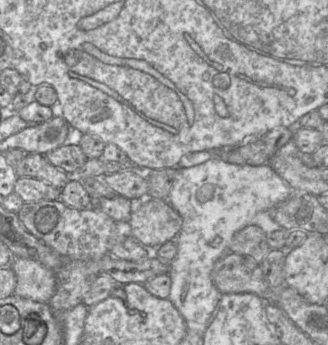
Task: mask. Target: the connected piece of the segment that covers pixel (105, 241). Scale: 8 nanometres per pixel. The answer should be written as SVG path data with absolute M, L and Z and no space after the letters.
M48 200L38 202L24 202L18 212L18 217L22 225L35 237L39 238L50 248L59 254L67 256L71 261L56 271L56 291L48 302L52 311L69 310L78 304L83 303L85 294L89 291L94 280L99 275L99 260L106 254L112 245L112 234L119 233L119 226L111 217L100 210L94 210L90 207L77 210L67 206L61 200Z

